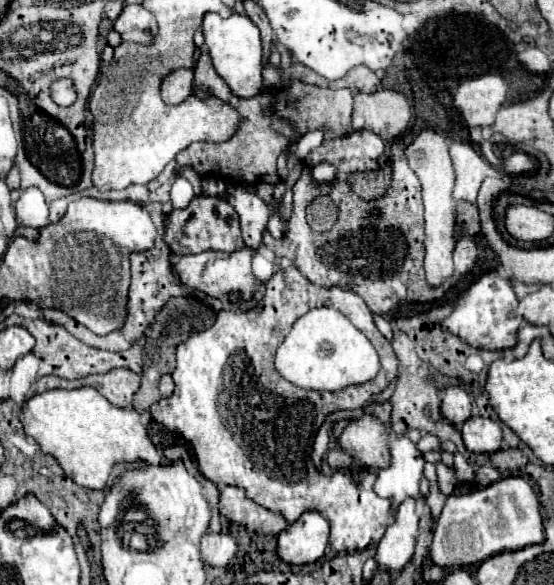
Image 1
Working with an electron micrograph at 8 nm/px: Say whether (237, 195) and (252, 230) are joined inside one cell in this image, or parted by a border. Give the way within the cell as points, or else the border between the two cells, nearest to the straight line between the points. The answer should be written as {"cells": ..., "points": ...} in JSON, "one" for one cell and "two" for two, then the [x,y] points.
{"cells":"one","points":[[258,223]]}

